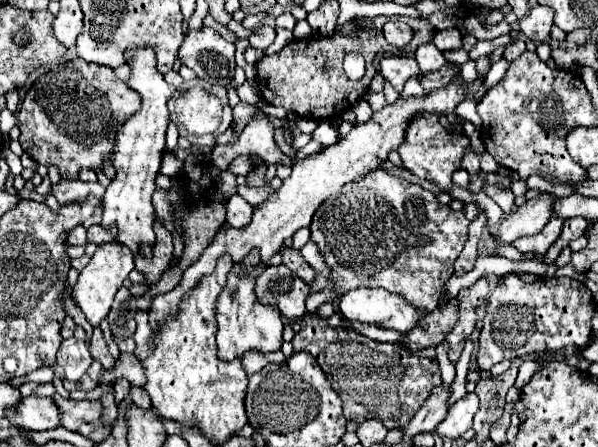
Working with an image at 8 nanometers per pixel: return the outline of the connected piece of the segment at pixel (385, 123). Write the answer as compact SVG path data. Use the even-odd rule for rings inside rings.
M446 86L440 88L438 92L428 92L426 96L418 98L412 96L408 100L396 100L394 104L382 108L380 112L374 112L372 118L364 124L356 124L348 136L344 136L338 144L324 148L322 152L310 154L304 160L298 160L292 166L292 174L282 182L282 186L276 190L276 194L272 194L268 200L264 200L262 204L258 204L254 208L252 214L252 222L246 228L230 228L228 224L224 224L214 240L210 242L210 246L202 252L202 256L184 272L182 282L166 294L160 294L154 298L152 306L150 306L150 324L152 328L156 328L166 316L174 314L178 310L178 300L196 286L196 282L204 276L210 274L216 266L216 260L228 252L232 256L234 262L240 262L254 246L260 248L260 256L262 262L266 264L282 246L282 242L290 236L294 236L294 232L298 228L310 226L312 216L316 212L316 208L334 192L338 192L344 184L366 176L368 172L376 170L380 166L380 162L386 160L390 150L398 150L398 146L402 144L402 136L406 130L406 122L410 120L410 116L414 116L416 112L436 112L440 116L446 116L450 112L454 112L454 108L466 98L466 92L460 86Z

